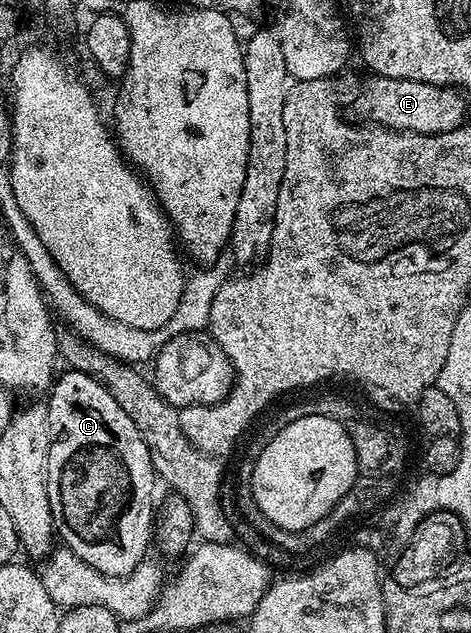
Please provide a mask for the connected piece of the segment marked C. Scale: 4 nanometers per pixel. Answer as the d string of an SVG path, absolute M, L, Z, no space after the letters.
M66 370L63 373L63 376L61 373L53 381L52 387L48 392L50 400L47 399L45 401L46 417L50 427L46 477L48 478L48 502L50 503L52 518L54 519L54 530L57 539L65 547L72 549L77 556L84 558L84 562L88 562L88 566L92 566L97 572L105 576L124 577L132 574L132 570L136 570L136 566L140 566L147 559L146 547L149 544L151 547L152 537L156 532L156 500L154 504L154 480L156 481L156 473L152 466L150 451L140 434L140 430L136 430L136 422L132 422L132 418L128 418L128 414L124 414L124 410L120 410L120 402L116 402L116 398L112 398L112 394L101 382L92 379L83 372Z

